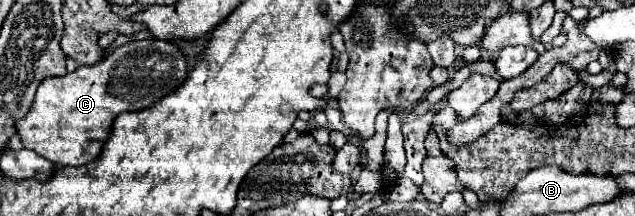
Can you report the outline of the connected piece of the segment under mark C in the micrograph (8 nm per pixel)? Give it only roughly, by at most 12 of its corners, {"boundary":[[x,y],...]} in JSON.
{"boundary":[[168,40],[46,78],[16,130],[56,166],[94,162],[118,114],[186,82]]}

